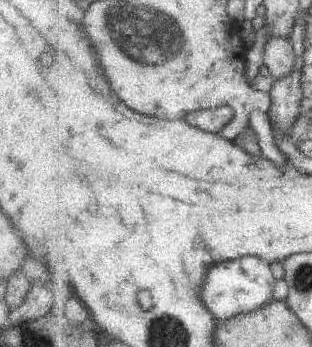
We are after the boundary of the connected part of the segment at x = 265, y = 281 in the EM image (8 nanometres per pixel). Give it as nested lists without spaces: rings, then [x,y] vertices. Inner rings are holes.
[[[246,256],[212,266],[202,287],[202,297],[217,321],[228,321],[237,315],[251,314],[267,307],[274,300],[275,281],[267,261],[261,257]]]

